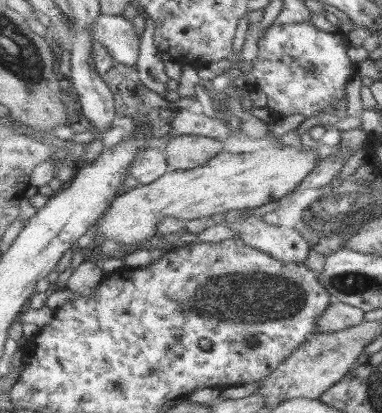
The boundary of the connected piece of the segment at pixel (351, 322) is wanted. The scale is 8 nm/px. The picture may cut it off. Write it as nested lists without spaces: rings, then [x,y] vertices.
[[[335,301],[318,318],[316,332],[337,332],[347,330],[366,321],[366,310],[340,301]]]

